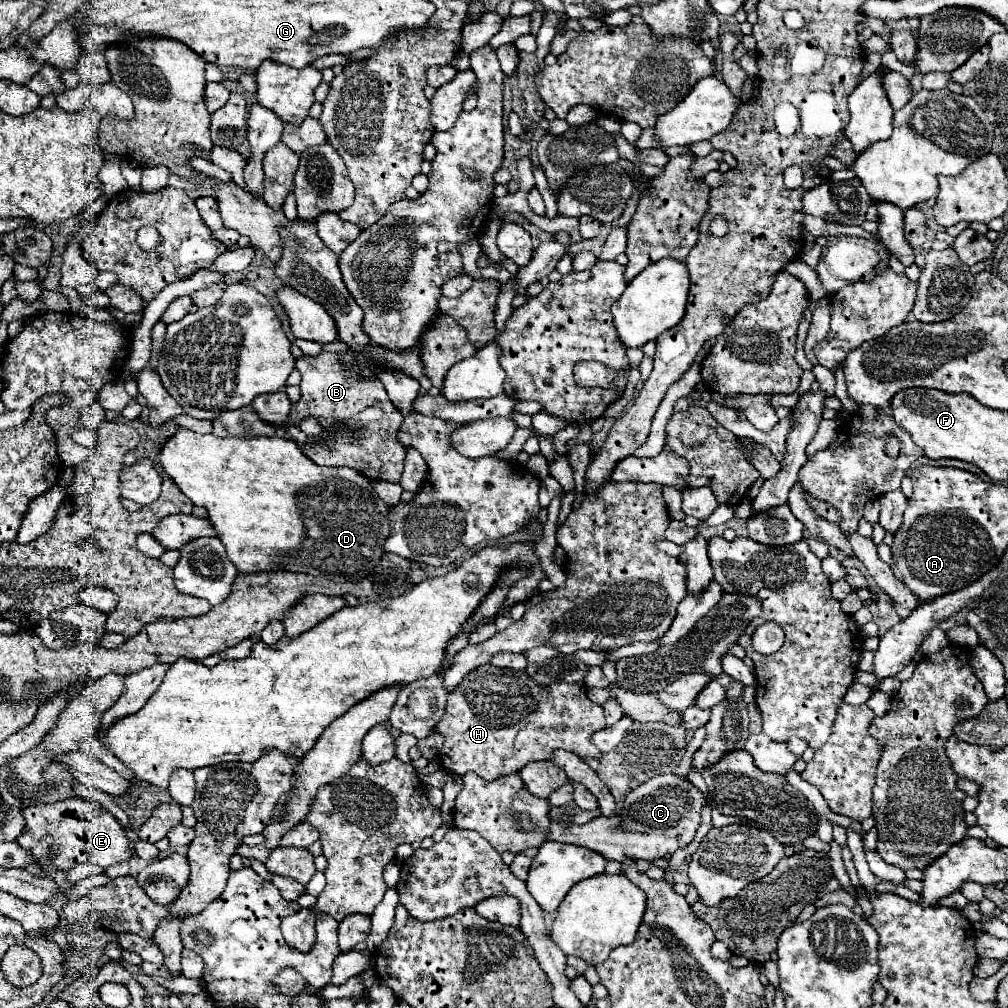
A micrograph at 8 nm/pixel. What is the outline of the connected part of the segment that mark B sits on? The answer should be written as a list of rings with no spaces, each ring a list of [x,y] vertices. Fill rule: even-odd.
[[[353,351],[301,357],[295,361],[295,369],[301,373],[301,399],[291,407],[289,425],[299,427],[305,417],[313,417],[323,427],[323,435],[305,441],[301,451],[317,465],[351,467],[371,481],[399,483],[405,447],[397,441],[395,433],[403,423],[403,415],[387,399],[381,381],[361,375]]]

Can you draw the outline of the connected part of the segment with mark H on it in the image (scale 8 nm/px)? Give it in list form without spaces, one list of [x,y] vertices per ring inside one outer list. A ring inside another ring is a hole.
[[[483,665],[465,675],[465,679],[455,687],[455,691],[447,697],[445,715],[437,723],[437,731],[445,737],[441,747],[441,755],[447,759],[439,759],[441,767],[455,775],[475,773],[485,781],[495,781],[501,775],[519,773],[531,761],[547,761],[553,759],[557,749],[571,751],[581,759],[601,759],[601,751],[591,743],[591,735],[605,729],[603,707],[589,701],[585,685],[573,683],[555,683],[541,687],[537,685],[525,671],[501,669],[495,665]]]

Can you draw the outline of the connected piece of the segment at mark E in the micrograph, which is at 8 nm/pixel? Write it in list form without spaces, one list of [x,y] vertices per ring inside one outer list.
[[[71,797],[49,805],[31,805],[23,811],[27,821],[19,845],[39,855],[39,865],[49,871],[67,871],[79,863],[91,861],[99,867],[109,867],[119,861],[131,859],[131,841],[125,835],[121,823],[99,803],[91,803],[85,797]]]

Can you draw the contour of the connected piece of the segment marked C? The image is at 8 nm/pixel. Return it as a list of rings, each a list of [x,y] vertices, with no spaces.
[[[673,773],[657,775],[637,789],[635,813],[623,813],[623,817],[615,815],[611,819],[597,817],[585,825],[577,825],[573,833],[567,829],[559,829],[559,823],[551,821],[547,841],[583,845],[591,851],[603,853],[605,859],[619,863],[625,859],[655,861],[667,853],[675,853],[677,849],[693,841],[695,831],[701,823],[701,809],[703,795],[693,783],[689,783],[687,779],[679,779]]]

